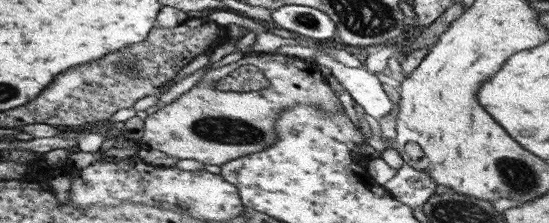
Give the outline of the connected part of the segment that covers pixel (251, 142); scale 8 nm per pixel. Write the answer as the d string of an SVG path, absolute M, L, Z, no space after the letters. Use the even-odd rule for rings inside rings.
M278 52L264 54L244 54L236 62L210 69L206 71L202 78L187 92L181 94L170 104L159 108L152 114L147 114L142 124L142 137L139 144L148 150L159 150L172 158L182 160L197 160L204 165L211 164L219 166L240 155L252 154L262 150L275 142L277 137L274 131L274 120L286 109L302 103L318 105L320 109L326 109L328 113L342 113L343 108L335 93L328 87L324 76L318 70L318 64L314 60L297 59L290 55L283 55ZM242 64L253 64L259 68L264 78L268 80L268 86L261 90L252 92L220 92L214 88L214 81L224 78L229 72L238 68Z

